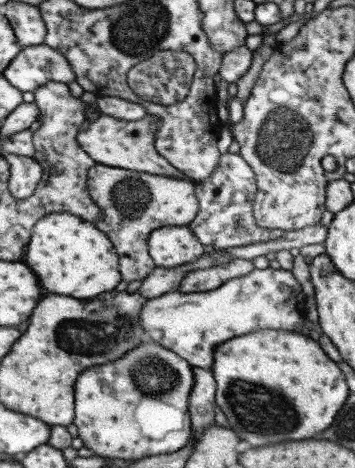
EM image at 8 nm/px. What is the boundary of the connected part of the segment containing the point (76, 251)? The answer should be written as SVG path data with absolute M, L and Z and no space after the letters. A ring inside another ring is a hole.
M69 212L50 213L35 223L27 245L25 263L39 277L43 289L75 299L97 297L103 289L111 291L121 281L119 259L107 235L99 231L94 223Z

